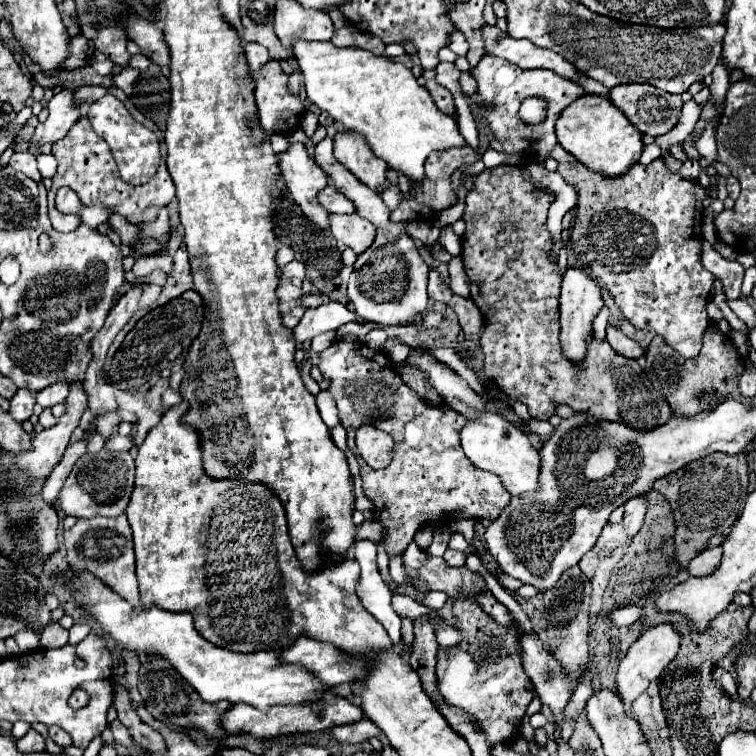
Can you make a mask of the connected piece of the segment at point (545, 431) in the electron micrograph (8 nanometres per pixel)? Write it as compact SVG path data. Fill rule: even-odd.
M531 417L529 421L525 421L525 425L527 425L527 429L529 429L533 435L539 437L541 443L545 443L547 437L551 437L551 433L555 431L555 427L553 427L549 421L539 421L539 419L533 419L533 417Z

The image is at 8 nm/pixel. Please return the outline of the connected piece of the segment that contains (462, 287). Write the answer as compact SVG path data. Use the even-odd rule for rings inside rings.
M453 257L449 261L449 287L453 289L453 293L469 297L469 281L467 281L467 273L463 269L461 257Z

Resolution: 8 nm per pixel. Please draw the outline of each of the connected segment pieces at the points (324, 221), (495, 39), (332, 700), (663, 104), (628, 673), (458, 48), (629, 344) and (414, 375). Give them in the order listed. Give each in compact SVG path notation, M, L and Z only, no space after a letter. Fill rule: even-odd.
M303 143L289 145L289 151L279 155L279 165L293 201L315 225L327 231L329 211L317 199L319 191L329 185L327 173L323 173L323 169L315 165L315 161L307 155Z
M491 25L483 27L483 39L487 53L503 57L521 69L549 69L569 81L573 79L579 83L579 69L575 69L575 65L551 49L541 49L527 39L513 39Z
M325 693L321 701L317 703L305 703L305 705L277 705L271 707L267 713L247 705L247 703L235 703L231 705L223 717L221 717L221 727L229 735L239 735L247 733L257 739L269 739L269 737L279 737L279 735L291 735L291 733L311 733L311 731L323 731L331 729L335 725L349 725L363 719L363 709L351 705L347 699Z
M617 85L615 89L611 89L609 99L625 113L625 117L643 133L643 135L651 135L651 137L659 137L669 133L681 115L681 107L683 107L683 99L681 95L669 95L663 93L661 89L655 89L653 85Z
M659 623L655 627L647 627L643 635L629 647L617 671L617 689L619 689L619 697L625 707L629 707L655 679L659 679L665 667L675 659L679 645L681 645L679 631L671 623Z
M455 31L455 33L451 35L451 45L449 45L449 49L451 49L453 53L457 53L457 55L465 55L465 53L467 53L469 45L467 45L465 37L463 37L459 31Z
M607 325L607 341L611 343L611 347L621 353L623 357L631 357L631 359L639 359L645 351L639 347L637 341L629 339L627 335L623 335L615 325Z
M405 361L403 365L405 365L405 367L403 367L403 373L401 373L401 379L403 379L413 391L417 391L421 397L429 399L429 401L435 403L435 405L441 405L439 393L435 393L433 385L427 381L427 377L423 377L423 371L421 371L421 369L415 369L415 367L409 365L407 361Z

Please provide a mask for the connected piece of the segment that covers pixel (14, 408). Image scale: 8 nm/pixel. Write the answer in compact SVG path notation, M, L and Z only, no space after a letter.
M19 389L19 391L15 393L15 397L11 399L11 409L9 409L9 413L11 413L11 417L13 417L17 423L23 423L23 421L27 421L27 419L31 417L33 407L35 407L35 397L33 397L33 393L29 393L27 389Z

